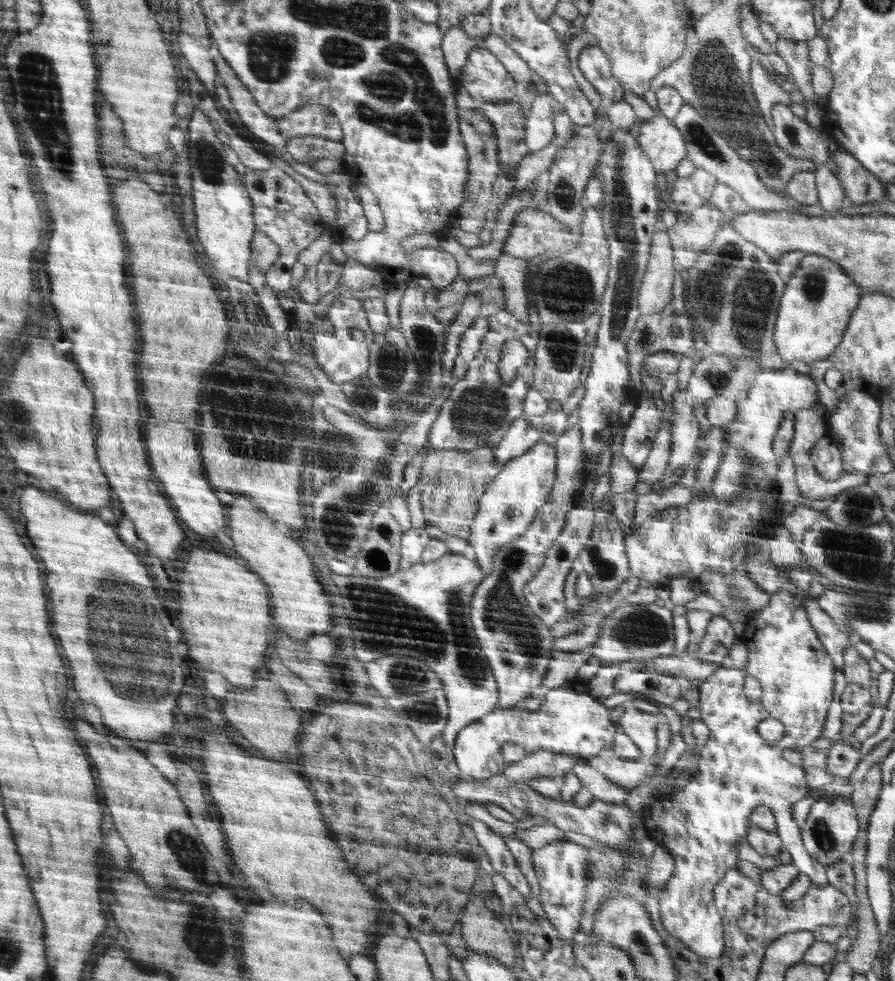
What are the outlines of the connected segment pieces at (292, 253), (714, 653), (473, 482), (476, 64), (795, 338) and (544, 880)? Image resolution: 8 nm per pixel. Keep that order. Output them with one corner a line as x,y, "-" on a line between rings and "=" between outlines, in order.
278,168
272,170
248,170
243,182
248,187
248,194
251,195
255,207
255,225
257,232
264,233
264,236
272,239
280,247
278,260
268,268
265,274
266,284
275,293
291,295
292,278
291,268
297,264
298,254
306,250
311,242
322,236
322,233
329,230
328,224
322,221
318,209
307,197
306,191
299,186
294,179
=
713,615
708,622
706,634
700,638
700,648
695,656
721,666
724,656
731,654
737,643
739,640
732,624
723,615
=
432,448
424,452
422,480
418,482
422,510
428,524
438,526
442,532
460,538
471,536
471,525
475,522
479,499
487,490
487,485
495,480
503,464
495,457
494,450
442,450
=
478,45
468,53
458,83
476,104
513,100
520,89
502,61
493,52
=
805,253
788,281
775,322
776,353
788,364
793,361
811,364
831,357
842,340
854,309
859,308
858,298
860,292
854,279
838,263
820,254
=
563,840
550,842
543,848
533,850
532,858
540,885
538,896
540,904
552,926
574,948
576,932
580,930
580,919
582,919
583,899
586,895
585,870
587,870
590,857
582,846
571,845

